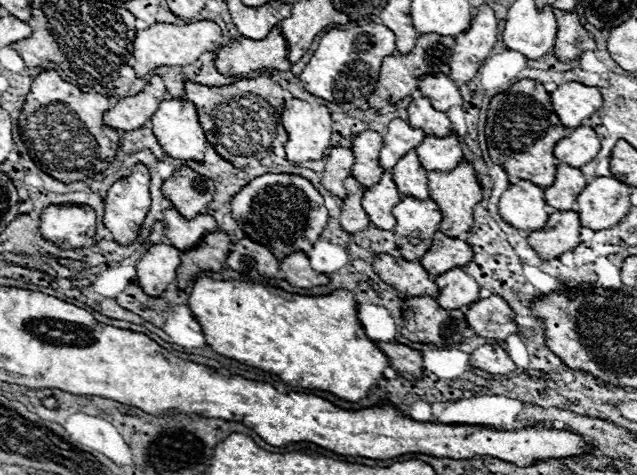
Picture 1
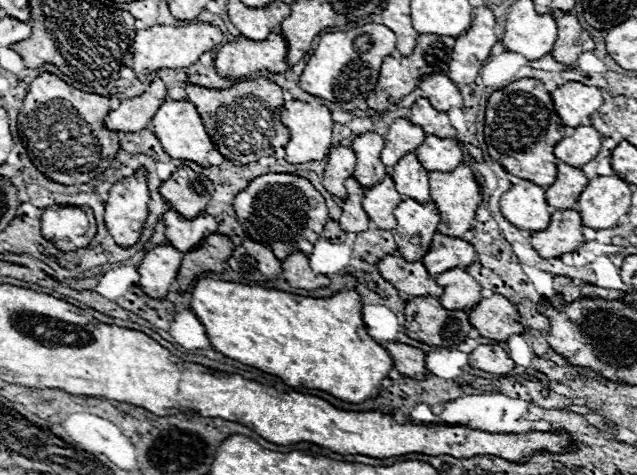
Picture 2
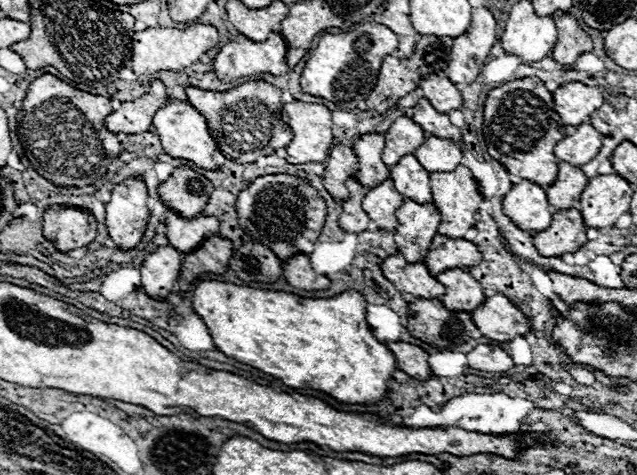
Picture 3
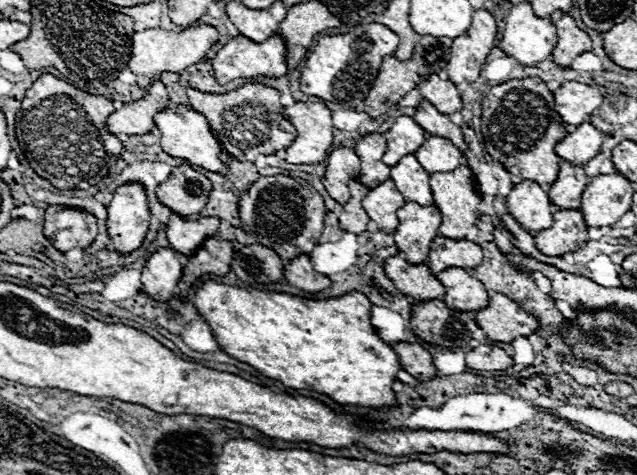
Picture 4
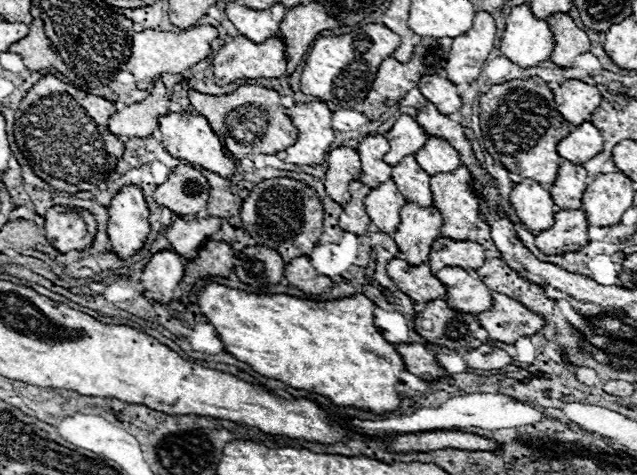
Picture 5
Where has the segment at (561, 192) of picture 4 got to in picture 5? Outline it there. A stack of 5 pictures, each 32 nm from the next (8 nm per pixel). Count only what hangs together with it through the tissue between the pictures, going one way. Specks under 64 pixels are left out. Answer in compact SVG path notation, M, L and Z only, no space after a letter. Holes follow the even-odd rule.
M562 162L556 182L550 186L550 196L556 206L562 210L580 210L582 208L582 194L588 186L590 176L588 172L572 162Z

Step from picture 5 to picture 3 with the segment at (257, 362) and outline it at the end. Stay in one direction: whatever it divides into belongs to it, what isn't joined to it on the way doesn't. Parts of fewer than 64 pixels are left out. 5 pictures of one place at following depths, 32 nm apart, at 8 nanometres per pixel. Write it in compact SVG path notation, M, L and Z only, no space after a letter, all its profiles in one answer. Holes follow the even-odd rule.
M200 280L194 290L192 308L208 326L216 350L274 378L280 378L290 388L320 390L346 404L378 402L388 392L386 380L392 378L396 360L394 354L372 336L366 322L366 300L354 290L346 290L332 298L314 300L278 290L262 290L218 280Z

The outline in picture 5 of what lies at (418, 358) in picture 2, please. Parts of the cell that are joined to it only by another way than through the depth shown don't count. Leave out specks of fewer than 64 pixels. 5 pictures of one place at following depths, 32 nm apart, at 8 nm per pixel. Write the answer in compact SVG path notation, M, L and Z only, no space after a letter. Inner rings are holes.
M394 344L406 364L406 370L420 380L436 380L442 376L448 376L438 364L436 356L426 350L422 344Z

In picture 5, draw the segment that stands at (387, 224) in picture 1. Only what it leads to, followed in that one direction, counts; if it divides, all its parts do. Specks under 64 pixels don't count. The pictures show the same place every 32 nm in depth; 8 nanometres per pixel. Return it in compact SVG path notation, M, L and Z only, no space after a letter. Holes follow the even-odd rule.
M392 180L380 184L378 188L372 188L372 192L364 200L364 208L370 220L376 224L380 232L386 232L386 234L396 232L396 226L400 224L398 212L404 204L406 204L406 198L398 192Z

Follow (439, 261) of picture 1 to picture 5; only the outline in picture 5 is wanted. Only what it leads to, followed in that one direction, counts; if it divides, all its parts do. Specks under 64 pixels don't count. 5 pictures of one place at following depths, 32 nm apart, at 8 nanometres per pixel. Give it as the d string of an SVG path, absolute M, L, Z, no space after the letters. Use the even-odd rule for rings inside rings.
M436 238L430 252L430 272L436 276L440 268L446 266L460 266L464 270L476 270L484 264L484 248L476 242L466 240L450 240L450 238Z

